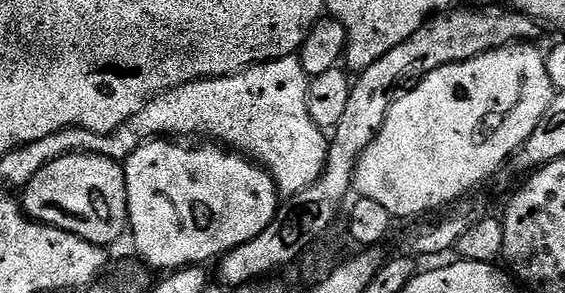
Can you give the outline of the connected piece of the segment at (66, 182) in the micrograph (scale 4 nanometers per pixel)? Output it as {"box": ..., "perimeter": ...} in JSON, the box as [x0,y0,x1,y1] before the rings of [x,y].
{"box":[22,153,128,248],"perimeter":[[[96,153],[64,155],[48,163],[22,192],[22,210],[36,223],[66,230],[106,248],[127,229],[128,195],[123,165]]]}

